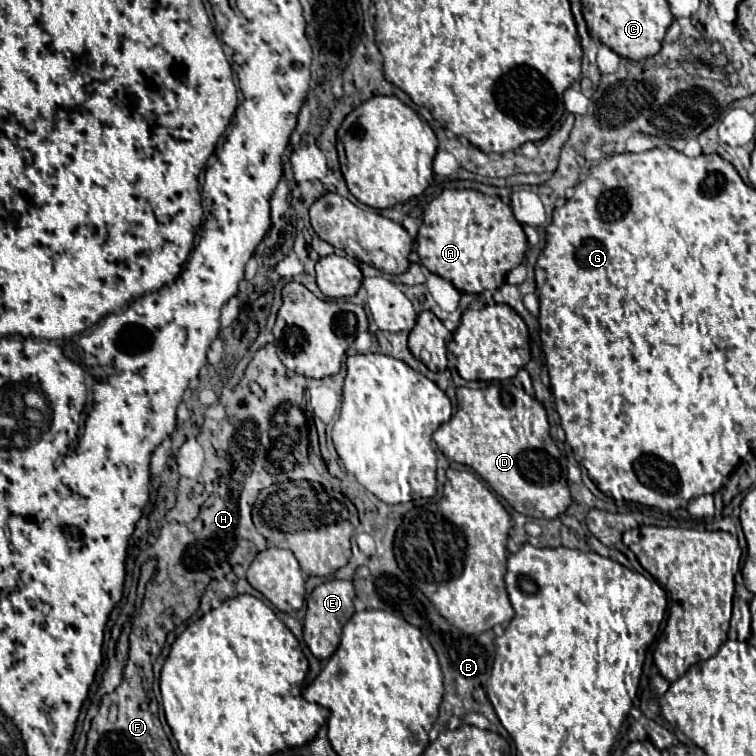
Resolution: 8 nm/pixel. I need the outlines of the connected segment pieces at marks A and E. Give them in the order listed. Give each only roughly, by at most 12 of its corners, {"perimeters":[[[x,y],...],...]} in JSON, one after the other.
{"perimeters":[[[473,189],[423,209],[417,255],[461,293],[495,291],[527,237]],[[331,579],[307,601],[303,639],[327,661],[355,613],[351,581]]]}

